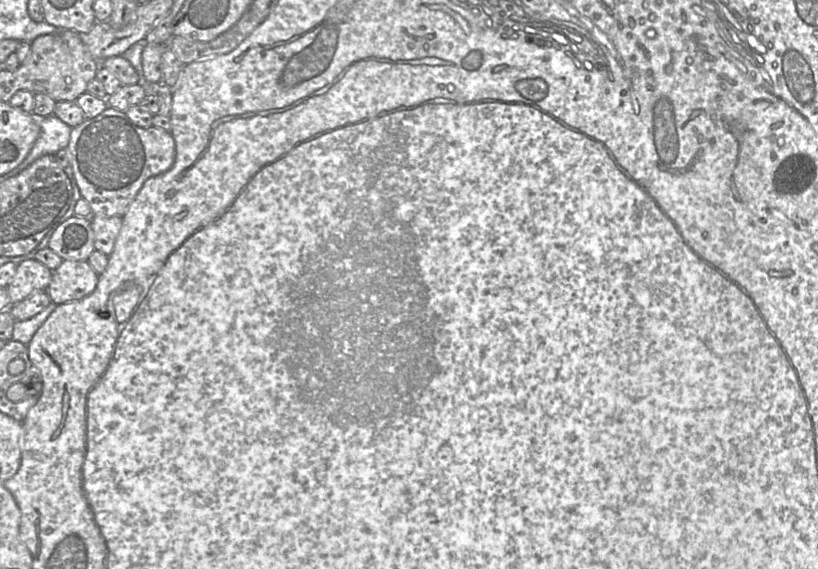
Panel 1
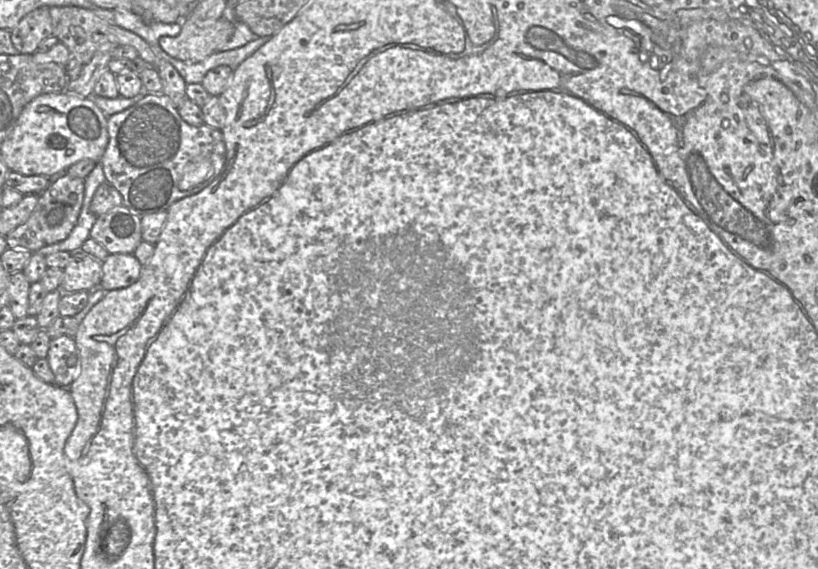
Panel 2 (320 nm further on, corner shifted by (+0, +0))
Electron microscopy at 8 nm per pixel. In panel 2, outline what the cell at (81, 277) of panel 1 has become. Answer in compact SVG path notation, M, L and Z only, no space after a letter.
M110 254L102 262L98 288L111 291L128 287L140 278L143 267L133 254Z

